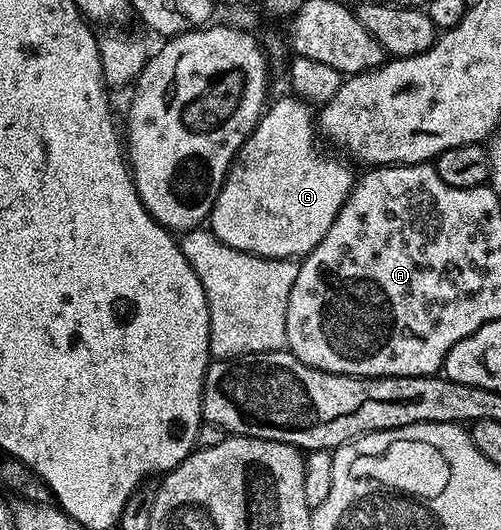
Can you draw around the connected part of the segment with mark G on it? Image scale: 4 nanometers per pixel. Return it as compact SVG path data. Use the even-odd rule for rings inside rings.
M296 97L288 98L277 99L274 103L272 100L266 106L257 126L238 149L237 158L225 176L225 184L213 202L207 227L223 245L236 251L264 259L297 261L323 241L327 229L331 229L339 209L355 186L355 174L344 158L336 159L317 148L319 135L315 130L314 112L309 112L312 111L310 104Z

